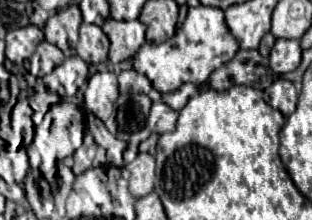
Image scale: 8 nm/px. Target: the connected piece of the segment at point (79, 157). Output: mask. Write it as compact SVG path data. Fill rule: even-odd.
M86 141L84 145L88 145L88 149L82 147L82 149L78 149L78 151L74 153L74 167L72 167L72 171L74 171L76 175L82 173L82 171L86 171L86 169L90 167L90 163L92 163L92 159L94 159L94 153L96 153L96 151L92 151L92 149L94 149L94 147L92 147L92 145L94 145L92 141L90 141L90 143Z

